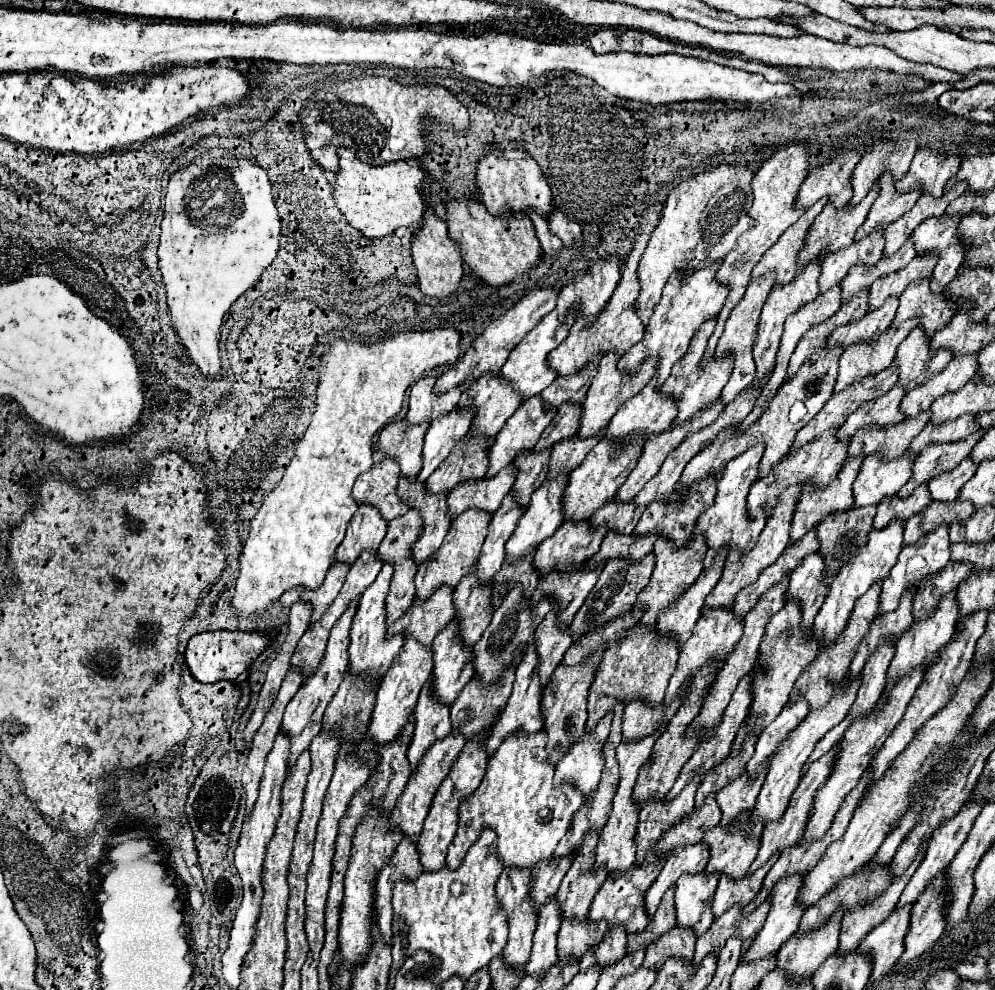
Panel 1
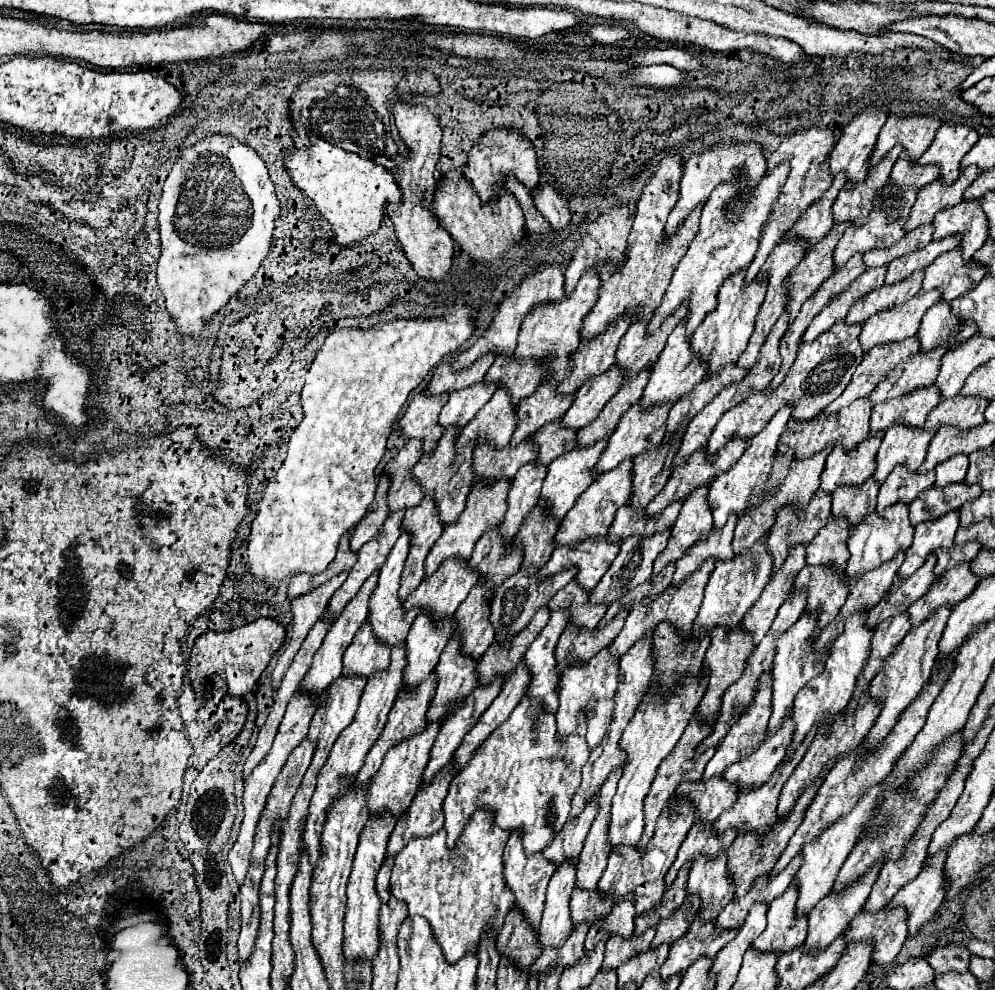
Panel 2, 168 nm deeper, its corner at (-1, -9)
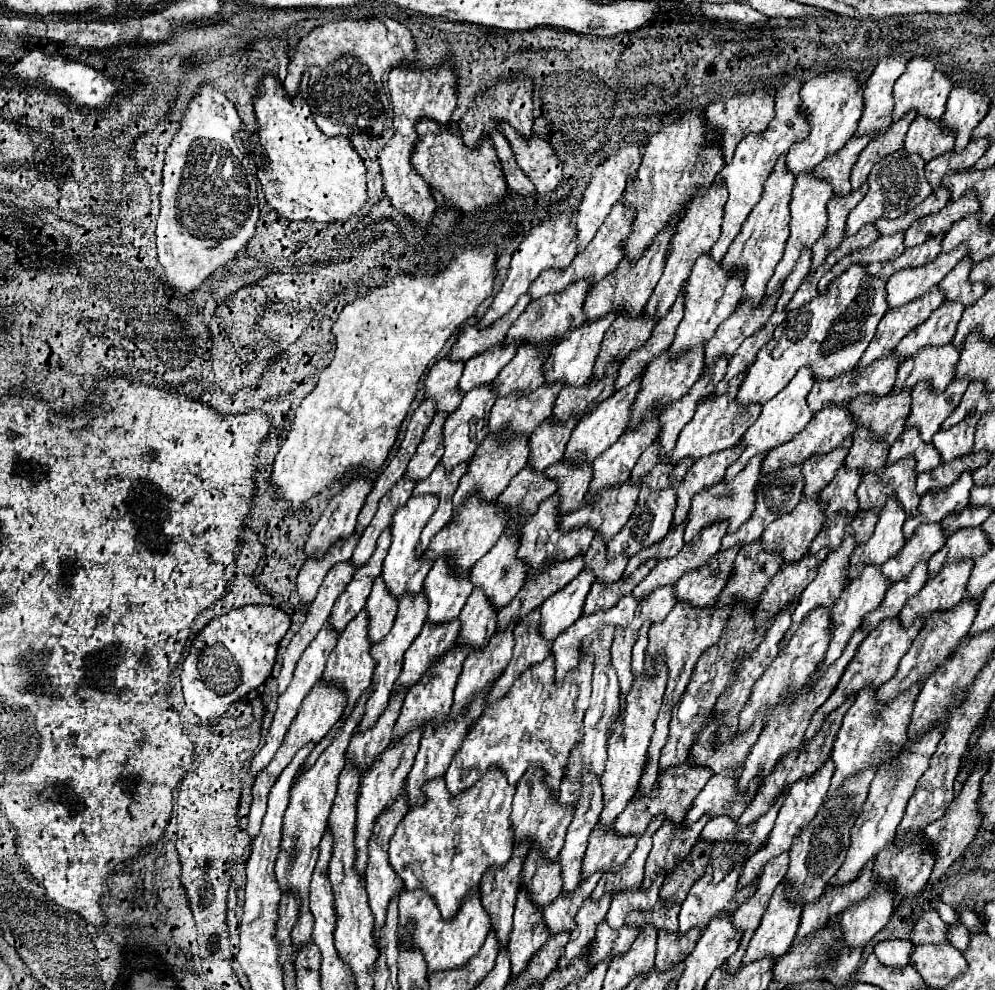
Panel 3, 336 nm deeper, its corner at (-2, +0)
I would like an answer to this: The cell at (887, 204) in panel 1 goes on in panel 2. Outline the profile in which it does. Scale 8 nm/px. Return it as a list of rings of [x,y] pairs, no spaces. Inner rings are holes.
[[[900,152],[894,168],[892,168],[892,174],[890,178],[896,182],[896,184],[902,184],[902,186],[926,186],[928,182],[934,182],[936,178],[940,176],[940,168],[938,166],[920,166],[918,162],[912,162],[904,152]]]

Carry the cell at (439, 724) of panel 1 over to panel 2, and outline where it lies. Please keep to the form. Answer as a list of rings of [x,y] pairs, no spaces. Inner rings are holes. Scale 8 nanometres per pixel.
[[[452,636],[446,644],[440,662],[436,666],[438,688],[436,698],[432,698],[432,706],[428,708],[426,720],[444,720],[448,710],[462,702],[476,686],[478,686],[478,660],[472,656],[460,654],[460,636]]]

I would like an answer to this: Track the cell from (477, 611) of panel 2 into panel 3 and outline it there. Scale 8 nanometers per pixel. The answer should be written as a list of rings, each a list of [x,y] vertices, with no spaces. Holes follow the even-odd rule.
[[[501,535],[497,545],[483,555],[469,573],[473,587],[485,591],[493,607],[503,609],[513,601],[525,581],[525,563],[517,561],[515,551],[519,545],[517,535]]]

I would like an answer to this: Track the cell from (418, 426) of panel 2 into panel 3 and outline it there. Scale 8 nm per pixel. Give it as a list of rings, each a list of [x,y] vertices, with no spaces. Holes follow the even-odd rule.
[[[441,359],[429,369],[423,381],[423,395],[425,399],[435,401],[437,411],[453,413],[459,407],[463,399],[463,395],[457,389],[461,373],[463,373],[463,363],[461,361],[451,363],[449,359]]]

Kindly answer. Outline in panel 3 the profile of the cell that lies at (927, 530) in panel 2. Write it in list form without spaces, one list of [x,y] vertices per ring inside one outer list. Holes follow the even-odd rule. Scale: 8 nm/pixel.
[[[967,471],[951,487],[931,491],[925,497],[921,497],[917,513],[905,521],[903,527],[905,539],[909,539],[919,525],[939,523],[941,517],[945,517],[945,513],[955,513],[955,509],[961,509],[961,505],[969,505],[971,487],[973,487],[973,479],[971,473]]]

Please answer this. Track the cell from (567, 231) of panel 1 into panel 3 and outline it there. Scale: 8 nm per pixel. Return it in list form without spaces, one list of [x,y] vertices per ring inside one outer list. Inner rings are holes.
[[[505,123],[499,125],[499,131],[511,143],[517,165],[533,181],[539,195],[553,193],[557,191],[557,187],[561,187],[563,181],[561,161],[555,157],[555,151],[543,137],[533,135],[529,141],[525,141],[521,133],[517,133],[513,127]]]

